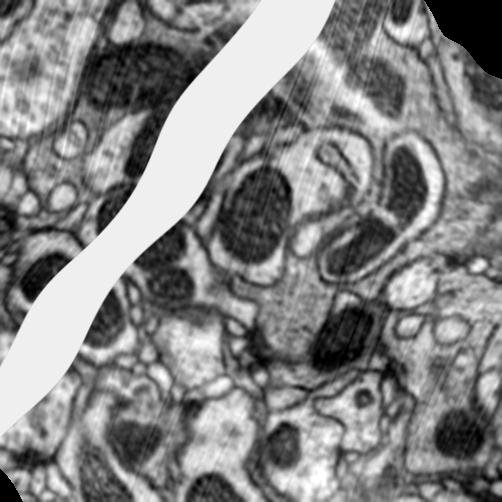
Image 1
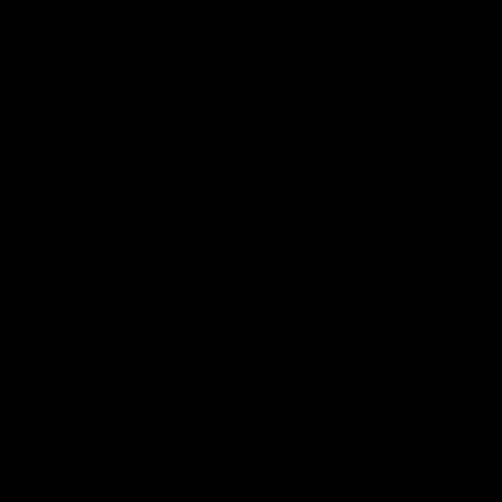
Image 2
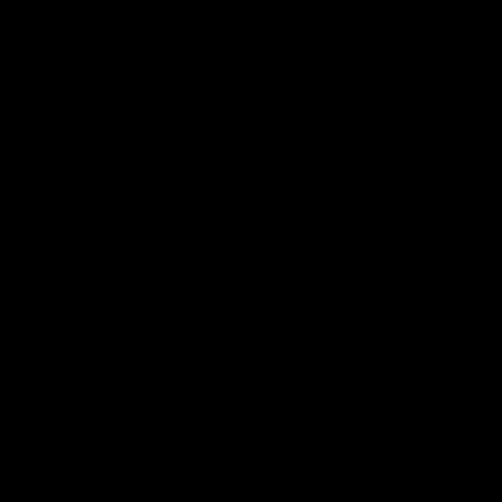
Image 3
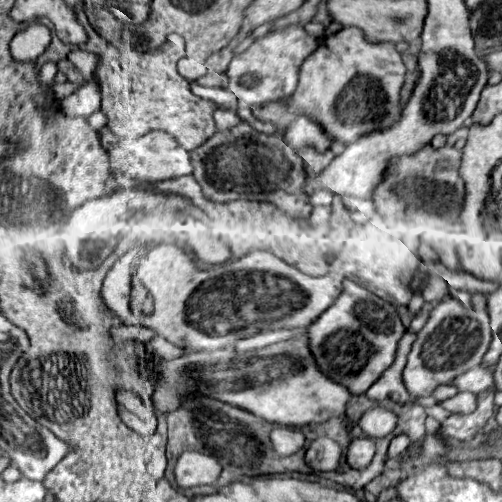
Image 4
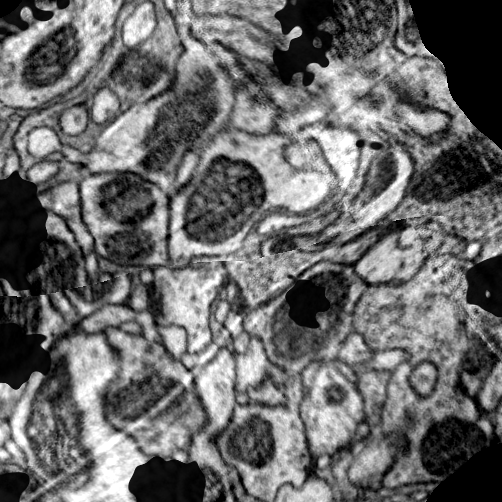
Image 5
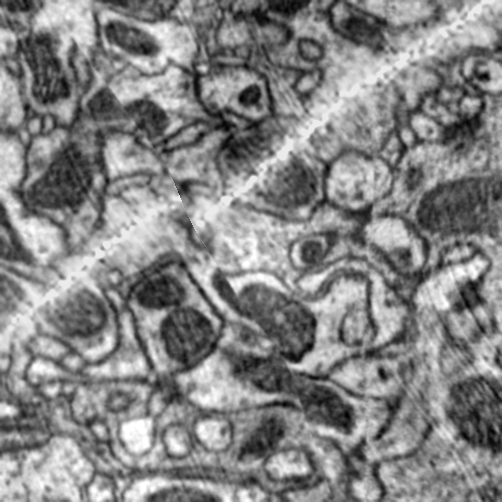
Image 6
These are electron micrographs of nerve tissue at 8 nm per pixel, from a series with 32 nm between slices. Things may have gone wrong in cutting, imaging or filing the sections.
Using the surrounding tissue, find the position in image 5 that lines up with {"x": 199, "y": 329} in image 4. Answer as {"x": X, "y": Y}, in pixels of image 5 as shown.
{"x": 232, "y": 162}

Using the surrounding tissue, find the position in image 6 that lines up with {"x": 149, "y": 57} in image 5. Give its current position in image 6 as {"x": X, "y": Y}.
{"x": 283, "y": 432}

